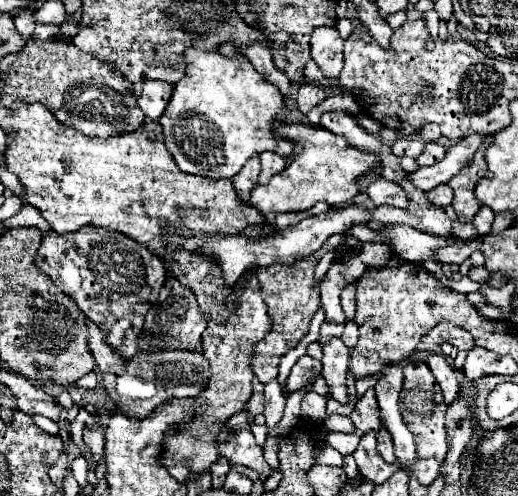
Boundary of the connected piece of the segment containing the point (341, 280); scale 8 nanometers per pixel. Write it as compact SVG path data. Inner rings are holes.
M356 254L344 256L332 263L320 283L320 303L328 323L344 323L346 315L340 307L340 293L348 283L362 277L366 266Z

